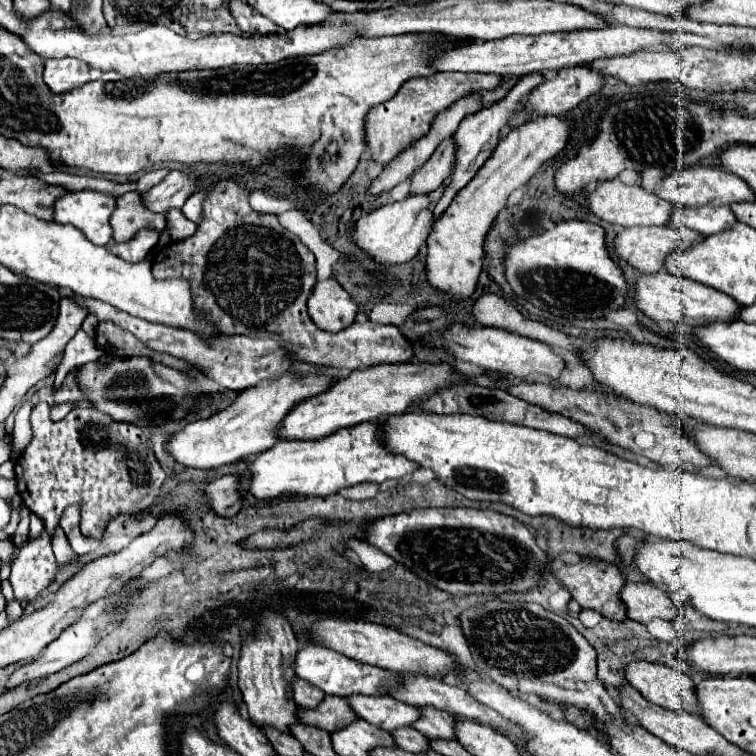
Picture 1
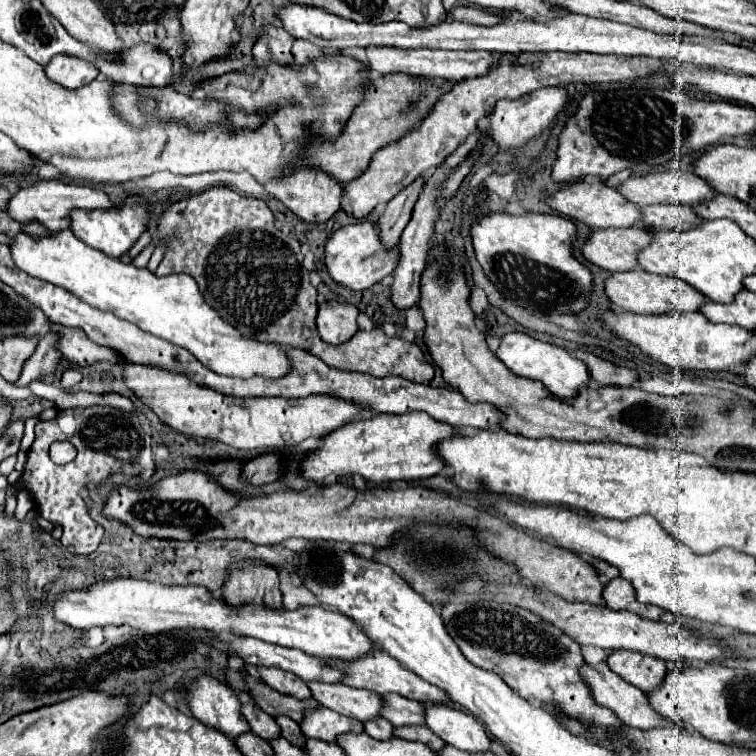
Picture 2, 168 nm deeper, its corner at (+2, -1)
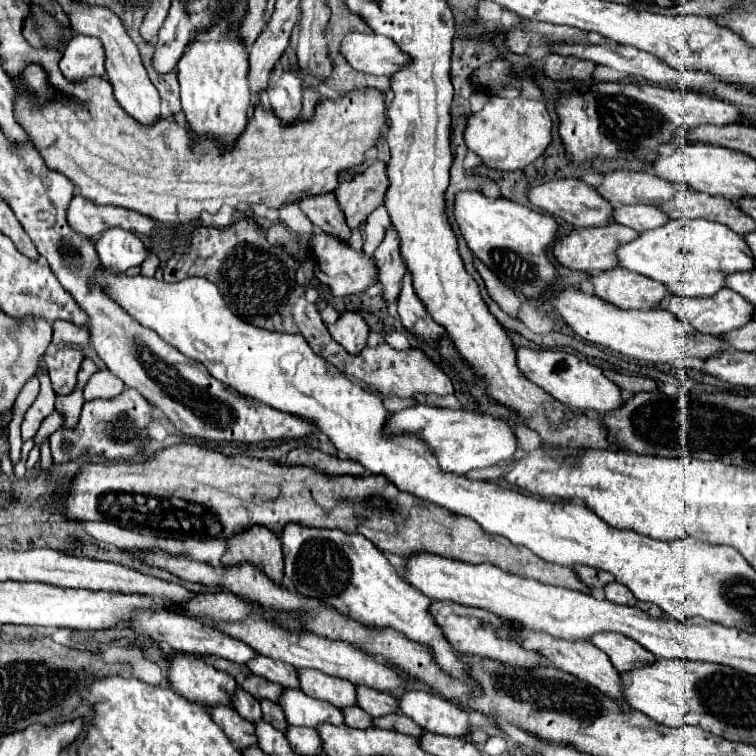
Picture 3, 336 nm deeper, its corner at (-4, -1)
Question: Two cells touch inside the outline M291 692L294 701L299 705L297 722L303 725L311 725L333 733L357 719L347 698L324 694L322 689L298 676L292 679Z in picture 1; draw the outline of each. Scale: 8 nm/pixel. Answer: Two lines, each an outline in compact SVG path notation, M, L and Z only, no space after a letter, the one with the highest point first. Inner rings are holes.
M298 676L292 679L291 692L294 701L303 709L315 709L315 706L325 697L322 689L318 689L315 685L300 679Z
M325 694L315 709L303 709L300 706L297 709L297 722L324 729L329 733L343 729L354 719L357 717L351 710L347 698L336 695Z

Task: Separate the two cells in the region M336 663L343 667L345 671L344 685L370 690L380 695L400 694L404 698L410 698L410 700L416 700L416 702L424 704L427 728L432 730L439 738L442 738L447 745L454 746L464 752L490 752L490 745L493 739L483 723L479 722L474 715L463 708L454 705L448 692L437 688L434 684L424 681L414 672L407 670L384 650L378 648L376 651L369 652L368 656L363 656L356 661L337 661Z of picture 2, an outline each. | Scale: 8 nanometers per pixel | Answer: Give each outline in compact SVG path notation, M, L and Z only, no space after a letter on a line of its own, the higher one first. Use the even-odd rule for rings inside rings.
M379 648L376 651L369 652L368 656L363 656L356 661L337 661L336 663L343 667L345 671L346 677L343 680L344 685L370 690L380 695L391 693L400 694L404 698L416 700L416 702L424 705L454 705L448 692L437 688L434 684L424 681L423 678L404 668L393 656L390 656L390 654L387 654Z
M425 705L427 728L449 746L472 753L490 752L492 737L474 715L456 705Z

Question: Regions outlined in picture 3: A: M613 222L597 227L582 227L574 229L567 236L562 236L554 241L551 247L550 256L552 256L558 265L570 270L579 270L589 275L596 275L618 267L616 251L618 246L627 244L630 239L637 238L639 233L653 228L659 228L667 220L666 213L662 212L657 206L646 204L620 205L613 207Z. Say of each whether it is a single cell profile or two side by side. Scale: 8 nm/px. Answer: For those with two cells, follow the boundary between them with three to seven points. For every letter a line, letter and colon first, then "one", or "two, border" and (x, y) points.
A: two, border (613, 220), (615, 223), (630, 227), (638, 233)

